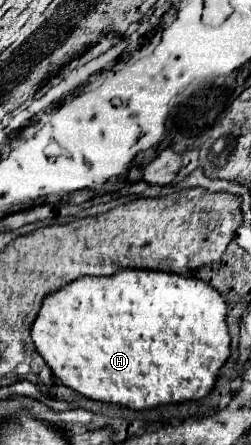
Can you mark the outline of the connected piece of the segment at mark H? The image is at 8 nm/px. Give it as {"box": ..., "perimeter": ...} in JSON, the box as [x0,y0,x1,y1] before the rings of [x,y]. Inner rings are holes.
{"box":[32,268,230,410],"perimeter":[[[124,268],[118,270],[112,276],[80,276],[74,282],[66,284],[64,288],[48,294],[42,302],[42,308],[32,324],[32,340],[38,350],[38,354],[46,360],[50,370],[62,380],[64,386],[80,392],[86,398],[100,400],[100,402],[112,402],[112,404],[122,404],[134,410],[144,410],[144,408],[154,408],[158,404],[176,404],[176,402],[186,402],[186,400],[200,400],[210,390],[214,388],[218,370],[230,356],[230,336],[226,328],[226,302],[222,296],[206,282],[198,278],[188,278],[180,276],[174,272],[162,272],[162,270],[140,270],[140,268]]]}

